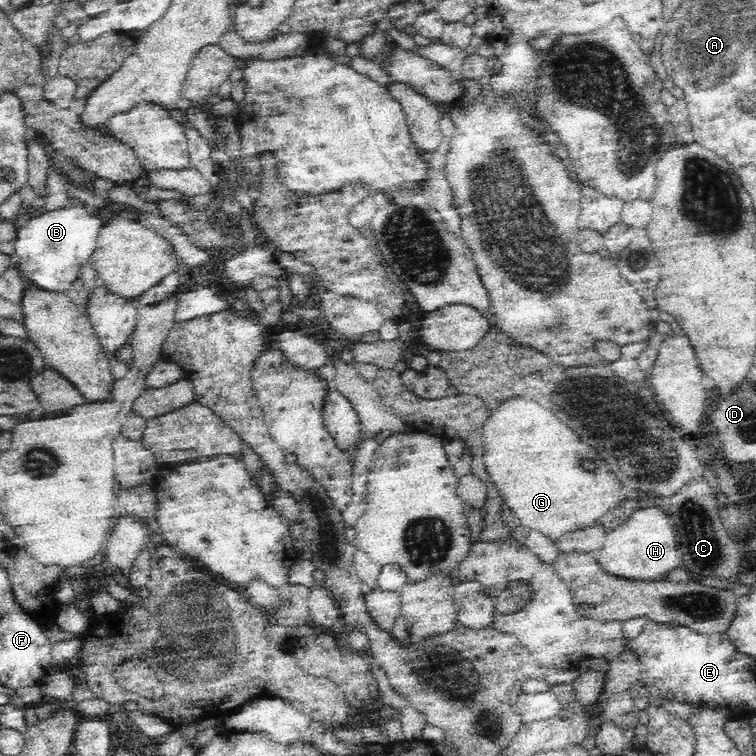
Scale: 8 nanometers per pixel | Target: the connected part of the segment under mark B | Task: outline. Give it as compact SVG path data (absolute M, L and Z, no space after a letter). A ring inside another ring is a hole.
M80 207L37 212L17 230L13 252L15 266L30 278L32 284L46 290L66 293L78 280L80 270L92 263L100 230L106 226L106 222L90 209Z

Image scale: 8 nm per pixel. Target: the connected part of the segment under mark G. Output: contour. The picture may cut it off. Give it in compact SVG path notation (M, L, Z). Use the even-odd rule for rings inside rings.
M538 378L538 400L524 398L524 394L514 395L503 402L500 408L493 410L484 421L482 463L489 478L498 487L505 506L519 519L520 525L556 540L562 534L594 527L596 520L622 506L622 502L627 499L626 494L620 494L620 480L608 468L606 460L600 458L592 446L582 442L572 428L560 422L560 418L552 414L548 406L548 378Z

